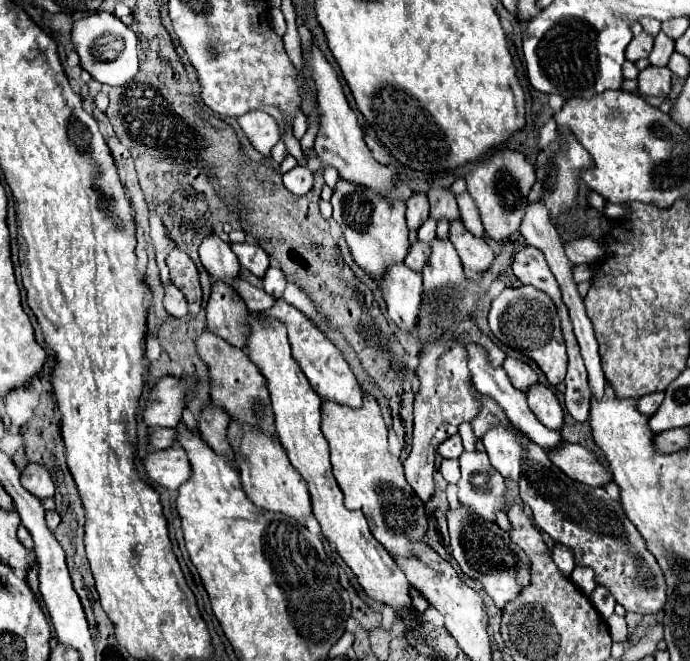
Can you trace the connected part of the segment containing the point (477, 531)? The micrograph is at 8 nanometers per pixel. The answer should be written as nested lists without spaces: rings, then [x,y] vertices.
[[[460,507],[456,511],[448,511],[448,529],[452,557],[458,561],[466,577],[482,583],[484,591],[494,599],[498,609],[504,609],[508,601],[516,599],[516,595],[520,595],[520,591],[528,587],[530,559],[518,545],[512,545],[510,535],[502,531],[496,523],[484,521],[478,515],[472,515],[466,507]]]

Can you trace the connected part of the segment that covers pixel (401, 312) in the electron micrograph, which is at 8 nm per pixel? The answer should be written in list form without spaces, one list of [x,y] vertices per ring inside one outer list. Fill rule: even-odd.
[[[404,263],[388,269],[380,281],[384,301],[388,305],[390,319],[406,333],[412,333],[418,325],[420,299],[422,299],[422,275],[408,269]]]

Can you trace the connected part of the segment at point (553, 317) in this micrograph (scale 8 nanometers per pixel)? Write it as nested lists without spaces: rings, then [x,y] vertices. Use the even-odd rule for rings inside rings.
[[[532,285],[504,289],[492,301],[492,307],[488,313],[488,323],[490,323],[490,331],[494,333],[494,337],[500,343],[504,343],[512,349],[518,349],[526,357],[536,361],[536,365],[548,377],[550,385],[558,385],[564,381],[566,363],[568,363],[566,345],[564,345],[564,337],[560,331],[560,319],[556,313],[556,305],[552,303],[552,299],[546,293],[542,293],[540,289],[536,289]]]

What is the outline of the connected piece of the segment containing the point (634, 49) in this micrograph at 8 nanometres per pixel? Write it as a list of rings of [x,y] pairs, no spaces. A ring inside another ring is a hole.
[[[642,31],[640,35],[636,35],[630,41],[628,49],[626,49],[626,59],[628,61],[638,61],[642,57],[648,57],[650,51],[652,51],[652,41],[654,41],[654,37],[646,35],[646,31]]]

